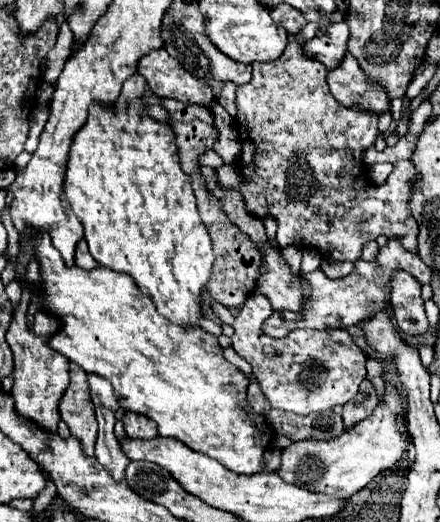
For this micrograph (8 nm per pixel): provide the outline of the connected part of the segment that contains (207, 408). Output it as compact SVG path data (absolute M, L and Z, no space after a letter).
M36 232L28 242L22 244L22 254L18 258L16 274L20 280L28 260L36 256L40 262L40 274L44 280L42 292L34 296L30 312L44 308L60 318L64 324L60 332L50 340L50 346L66 356L70 362L76 362L86 372L94 372L112 382L118 404L124 410L142 412L158 424L160 436L172 436L184 442L188 448L198 450L236 474L254 474L262 472L264 452L274 436L265 416L256 414L247 400L248 378L242 370L232 366L216 340L214 334L204 332L202 328L184 328L168 318L162 318L150 296L142 294L134 280L126 274L114 272L110 268L94 268L90 272L72 266L66 268L62 256L52 246L48 234Z

